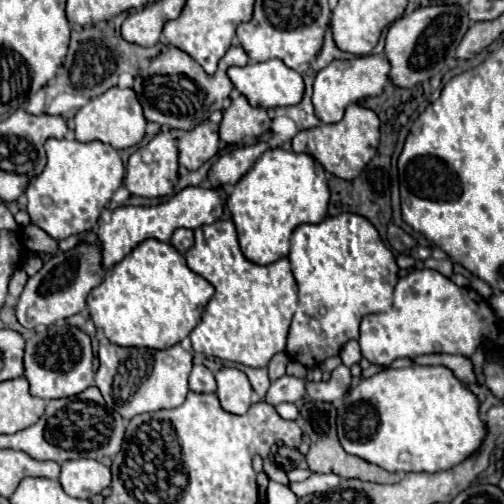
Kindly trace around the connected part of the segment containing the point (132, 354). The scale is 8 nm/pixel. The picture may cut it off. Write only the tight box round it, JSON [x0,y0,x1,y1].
[96,343,192,421]

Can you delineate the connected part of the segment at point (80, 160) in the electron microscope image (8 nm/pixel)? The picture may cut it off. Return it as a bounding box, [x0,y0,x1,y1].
[26,139,124,241]

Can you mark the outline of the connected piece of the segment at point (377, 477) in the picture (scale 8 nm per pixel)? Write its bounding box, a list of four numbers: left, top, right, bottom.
[300,401,404,483]

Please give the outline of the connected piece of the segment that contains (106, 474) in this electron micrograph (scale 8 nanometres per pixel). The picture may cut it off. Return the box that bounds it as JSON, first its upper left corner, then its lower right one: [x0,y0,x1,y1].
[60,459,110,499]

